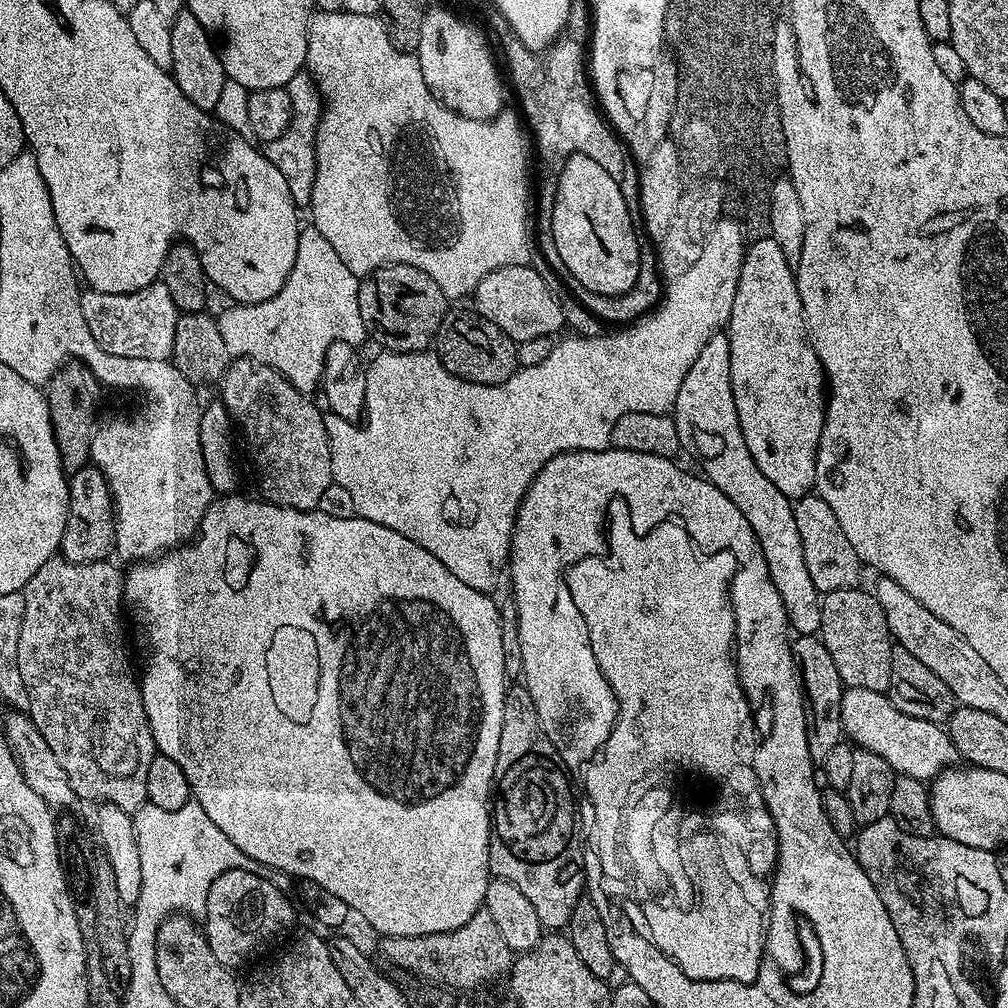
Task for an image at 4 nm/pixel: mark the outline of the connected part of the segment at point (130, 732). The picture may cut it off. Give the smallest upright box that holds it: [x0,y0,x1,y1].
[18,558,158,812]

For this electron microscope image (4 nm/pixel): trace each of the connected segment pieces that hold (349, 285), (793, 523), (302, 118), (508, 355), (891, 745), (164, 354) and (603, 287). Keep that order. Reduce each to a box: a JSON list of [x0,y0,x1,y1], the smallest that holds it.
[[216,226,366,394],[674,330,822,636],[262,70,324,210],[434,307,518,384],[840,687,957,782],[80,282,181,360],[552,152,640,296]]

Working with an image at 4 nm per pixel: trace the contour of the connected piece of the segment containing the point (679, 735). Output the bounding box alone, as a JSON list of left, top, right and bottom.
[570,524,776,984]

